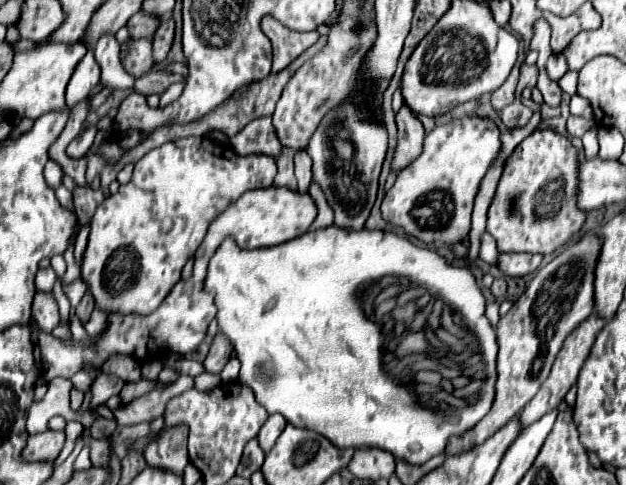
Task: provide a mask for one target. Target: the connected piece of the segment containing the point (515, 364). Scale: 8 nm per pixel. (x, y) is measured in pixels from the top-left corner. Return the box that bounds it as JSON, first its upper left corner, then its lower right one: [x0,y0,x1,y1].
[445,231,601,455]

